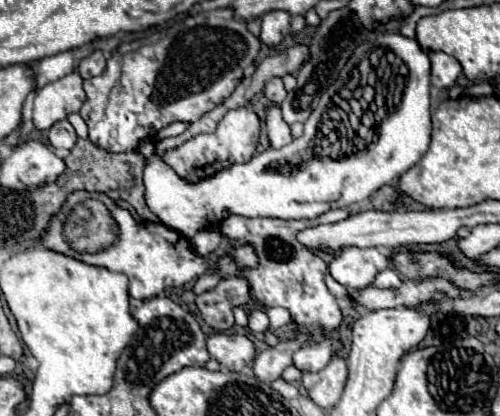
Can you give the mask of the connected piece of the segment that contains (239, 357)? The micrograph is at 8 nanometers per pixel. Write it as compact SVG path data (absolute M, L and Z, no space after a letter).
M212 332L206 338L206 344L210 356L232 372L240 372L254 360L254 344L242 334Z

